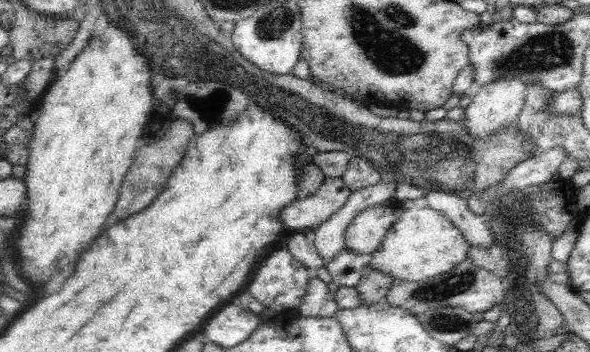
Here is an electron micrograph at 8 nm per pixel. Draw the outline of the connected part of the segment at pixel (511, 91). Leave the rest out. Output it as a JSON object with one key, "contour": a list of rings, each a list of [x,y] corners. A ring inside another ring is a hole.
{"contour":[[[518,77],[502,78],[494,83],[476,88],[473,101],[464,109],[465,119],[462,120],[464,129],[472,137],[489,137],[513,123],[518,118],[526,101],[528,87]]]}

